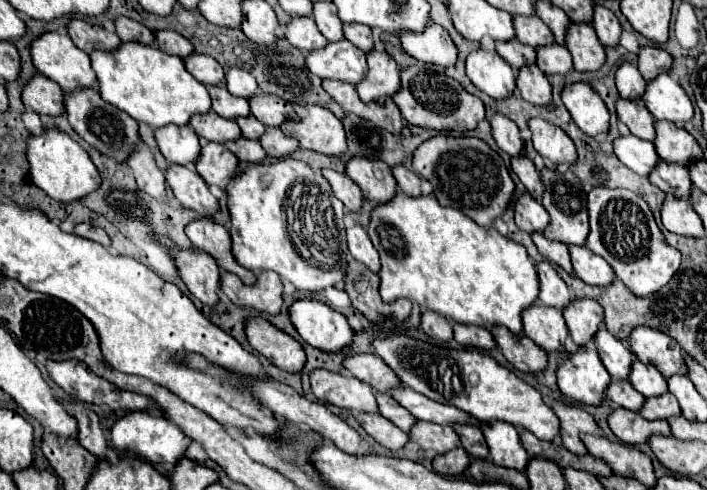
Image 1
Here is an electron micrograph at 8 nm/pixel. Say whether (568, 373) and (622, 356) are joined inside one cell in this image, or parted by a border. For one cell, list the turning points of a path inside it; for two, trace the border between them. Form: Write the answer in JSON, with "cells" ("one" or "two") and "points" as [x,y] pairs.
{"cells":"two","points":[[593,344],[596,346],[601,362],[604,364],[604,367],[606,367],[608,373],[613,377],[613,379]]}

